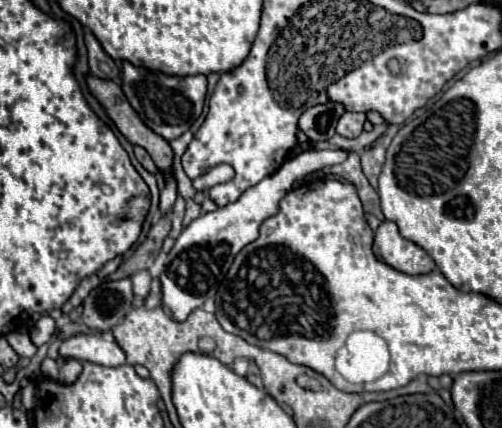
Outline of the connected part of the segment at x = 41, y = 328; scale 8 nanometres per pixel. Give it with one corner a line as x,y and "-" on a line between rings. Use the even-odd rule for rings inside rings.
42,315
42,317
38,319
34,331
30,333
32,343
34,343
36,347
44,345
46,341
50,341
50,337
54,335
54,331
56,331
56,323
54,323
54,319
52,319
50,315

